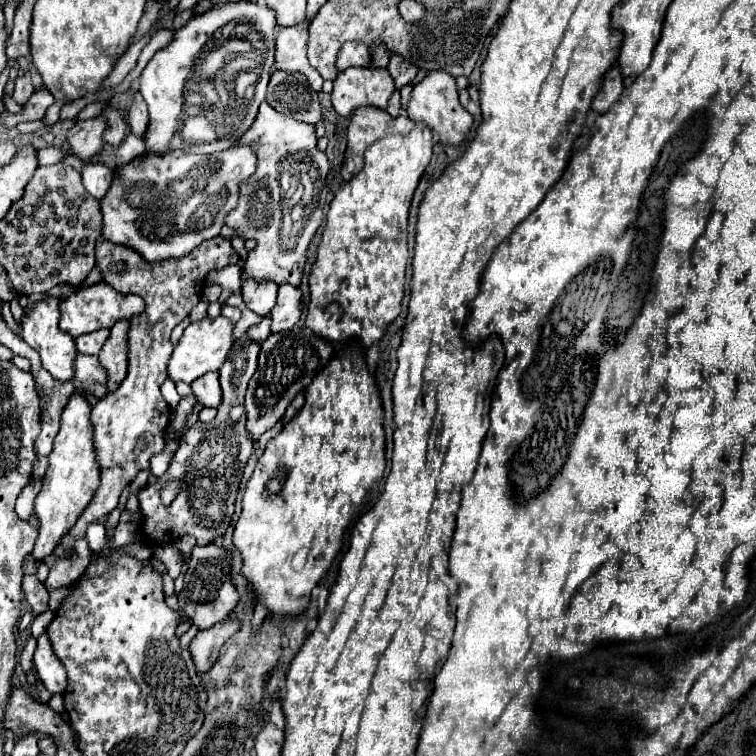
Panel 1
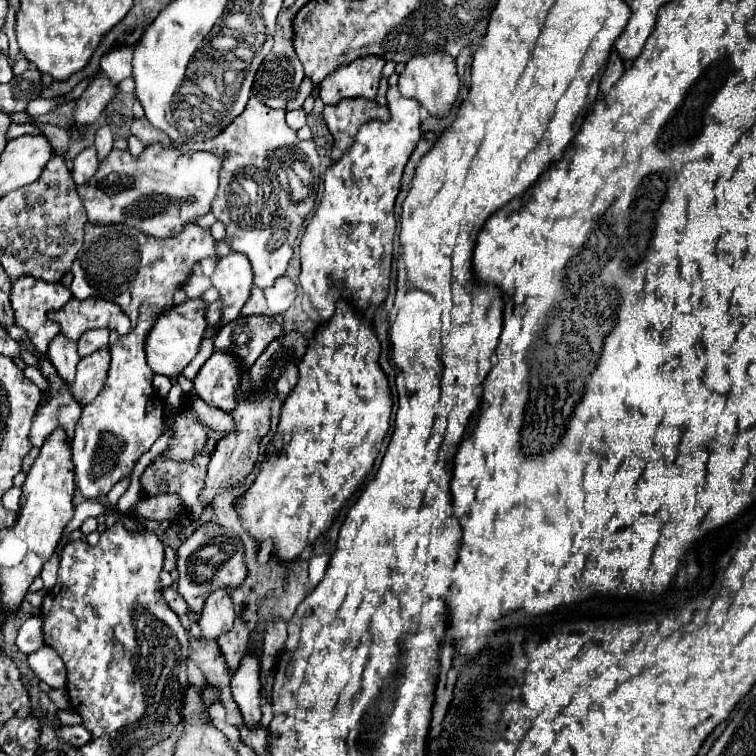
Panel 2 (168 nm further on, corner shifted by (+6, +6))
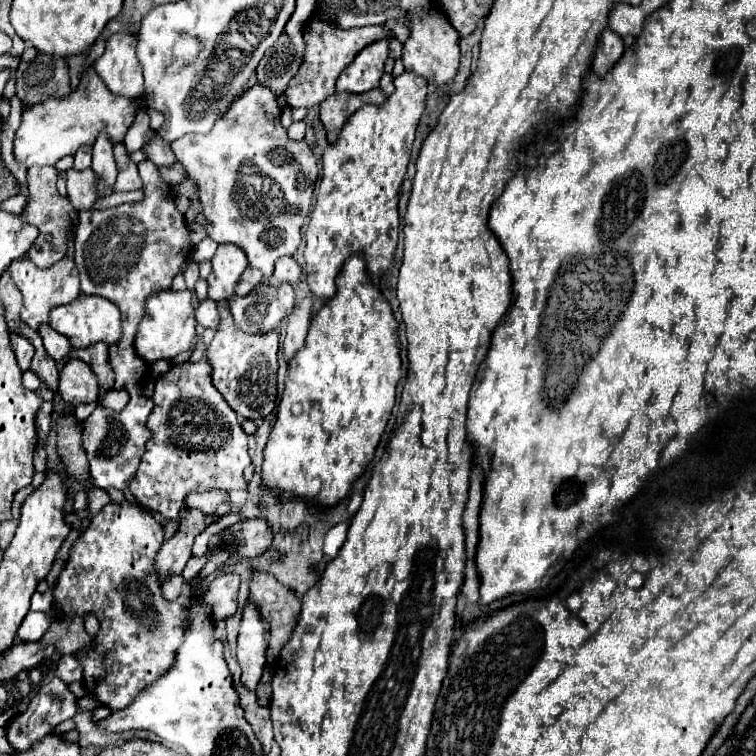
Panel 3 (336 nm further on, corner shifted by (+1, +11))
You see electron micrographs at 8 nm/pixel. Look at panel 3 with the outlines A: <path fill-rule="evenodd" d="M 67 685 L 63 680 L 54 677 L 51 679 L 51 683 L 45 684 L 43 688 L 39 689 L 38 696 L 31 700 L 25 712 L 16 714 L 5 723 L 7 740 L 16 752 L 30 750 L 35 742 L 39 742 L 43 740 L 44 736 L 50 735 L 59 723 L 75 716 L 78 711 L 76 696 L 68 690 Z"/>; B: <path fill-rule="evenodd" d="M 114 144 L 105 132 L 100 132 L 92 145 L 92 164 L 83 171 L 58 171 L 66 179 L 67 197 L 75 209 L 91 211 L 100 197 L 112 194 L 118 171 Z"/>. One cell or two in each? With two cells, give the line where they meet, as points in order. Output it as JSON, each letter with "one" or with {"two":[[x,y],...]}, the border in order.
{"A":"one","B":{"two":[[90,166],[100,177],[96,185],[97,193],[100,196]]}}

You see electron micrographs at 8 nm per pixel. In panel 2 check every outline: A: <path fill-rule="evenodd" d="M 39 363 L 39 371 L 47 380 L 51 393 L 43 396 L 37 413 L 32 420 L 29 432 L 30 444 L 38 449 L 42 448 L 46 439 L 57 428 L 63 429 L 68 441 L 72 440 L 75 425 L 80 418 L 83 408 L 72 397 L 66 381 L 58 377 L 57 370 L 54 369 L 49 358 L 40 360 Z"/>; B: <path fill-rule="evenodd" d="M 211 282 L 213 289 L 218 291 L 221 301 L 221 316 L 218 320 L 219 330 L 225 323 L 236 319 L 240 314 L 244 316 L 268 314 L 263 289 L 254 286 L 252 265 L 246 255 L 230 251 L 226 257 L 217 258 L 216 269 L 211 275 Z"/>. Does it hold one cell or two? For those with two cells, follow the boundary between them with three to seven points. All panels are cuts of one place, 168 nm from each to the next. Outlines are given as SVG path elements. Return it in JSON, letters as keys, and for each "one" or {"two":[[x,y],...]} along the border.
{"A":"one","B":{"two":[[253,285],[240,309],[241,313]]}}

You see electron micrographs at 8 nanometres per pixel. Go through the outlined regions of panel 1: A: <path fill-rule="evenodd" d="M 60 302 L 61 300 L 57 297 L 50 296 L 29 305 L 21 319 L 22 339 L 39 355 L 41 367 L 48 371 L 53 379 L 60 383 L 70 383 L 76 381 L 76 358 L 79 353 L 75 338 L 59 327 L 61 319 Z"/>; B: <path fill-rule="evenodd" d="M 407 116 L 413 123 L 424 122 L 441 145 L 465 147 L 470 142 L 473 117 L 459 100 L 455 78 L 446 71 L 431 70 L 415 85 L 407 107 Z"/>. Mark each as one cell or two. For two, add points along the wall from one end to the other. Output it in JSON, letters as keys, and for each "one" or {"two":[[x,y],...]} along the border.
{"A":"one","B":"one"}

